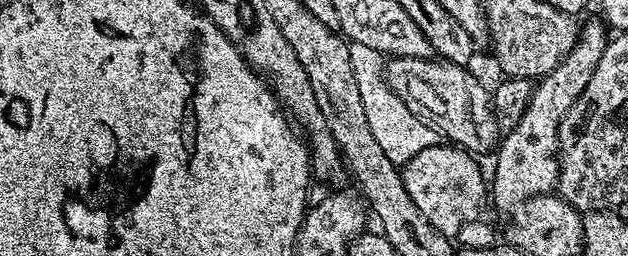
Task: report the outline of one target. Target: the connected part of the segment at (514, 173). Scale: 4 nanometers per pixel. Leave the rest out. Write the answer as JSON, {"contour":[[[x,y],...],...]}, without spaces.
{"contour":[[[584,22],[575,48],[557,65],[557,69],[538,80],[521,121],[517,121],[502,136],[493,155],[495,179],[493,175],[489,183],[489,197],[497,206],[521,209],[533,197],[550,195],[558,188],[561,168],[559,132],[563,119],[581,93],[585,93],[585,85],[589,85],[593,69],[597,69],[597,61],[601,61],[601,53],[608,42],[609,34],[601,24]]]}

